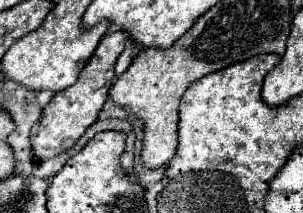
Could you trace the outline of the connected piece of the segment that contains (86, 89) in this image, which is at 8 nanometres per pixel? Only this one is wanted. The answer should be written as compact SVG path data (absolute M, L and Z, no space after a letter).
M125 31L107 33L101 39L99 47L95 49L93 57L89 59L89 63L85 65L85 69L81 71L77 83L67 87L65 91L59 91L53 95L49 105L43 109L43 117L31 135L33 151L37 157L55 157L55 155L71 149L79 141L79 137L87 131L87 127L97 121L99 111L103 109L103 103L109 97L109 89L113 87L113 79L115 79L113 67L115 67L117 57L125 49L125 41L127 41Z

